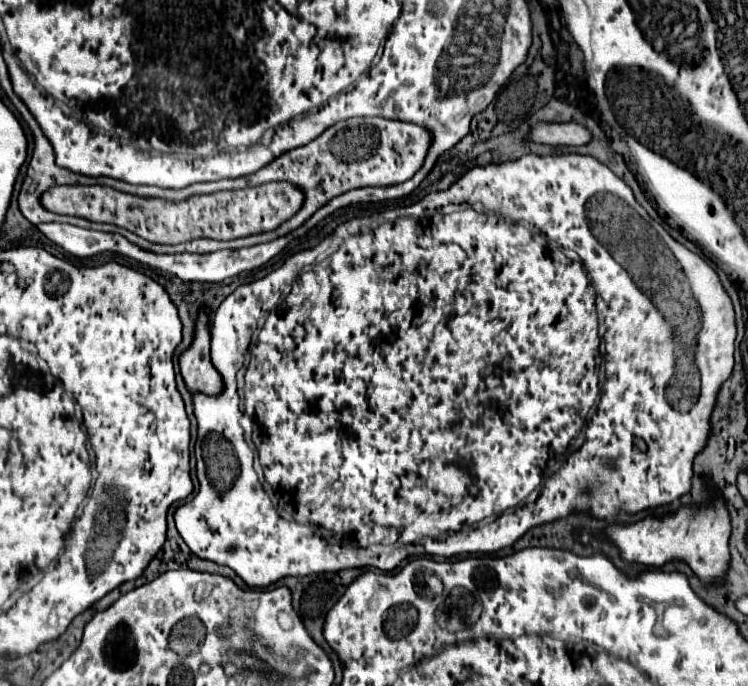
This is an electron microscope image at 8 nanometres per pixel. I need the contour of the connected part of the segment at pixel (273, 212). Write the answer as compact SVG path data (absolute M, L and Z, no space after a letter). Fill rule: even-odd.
M269 182L263 186L243 188L243 190L221 190L215 194L195 194L183 202L169 202L161 198L141 198L113 190L103 184L75 184L75 186L55 186L47 190L41 198L43 206L57 214L69 214L87 218L91 222L107 222L135 232L137 236L159 242L159 244L179 244L195 238L215 238L231 240L241 236L251 236L283 224L299 206L303 204L303 194L297 186L287 182Z

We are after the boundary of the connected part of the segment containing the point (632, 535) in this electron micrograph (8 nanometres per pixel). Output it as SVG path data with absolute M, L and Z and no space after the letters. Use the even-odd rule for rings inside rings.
M721 496L713 498L711 504L703 508L681 508L677 514L665 518L649 516L635 524L613 524L605 532L621 550L621 558L625 562L639 562L659 568L669 560L685 560L703 582L723 582L729 568L727 540L731 534L731 524Z

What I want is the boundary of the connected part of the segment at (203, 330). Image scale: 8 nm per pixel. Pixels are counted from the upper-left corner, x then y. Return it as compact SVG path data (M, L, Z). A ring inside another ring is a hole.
M199 308L197 320L195 320L195 338L187 350L179 356L179 366L183 380L187 388L195 394L195 390L203 390L205 394L219 394L223 388L223 382L211 364L209 356L209 320L211 320L211 308Z

